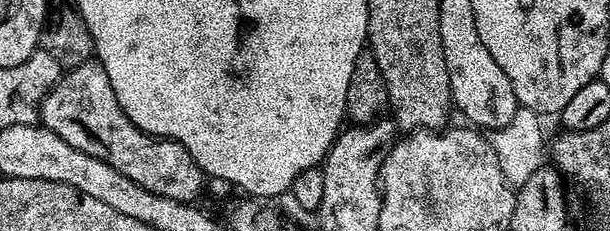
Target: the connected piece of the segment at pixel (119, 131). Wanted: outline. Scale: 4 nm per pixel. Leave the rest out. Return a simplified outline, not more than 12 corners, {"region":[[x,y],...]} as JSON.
{"region":[[95,57],[38,115],[62,141],[158,197],[195,204],[183,145],[133,126]]}

